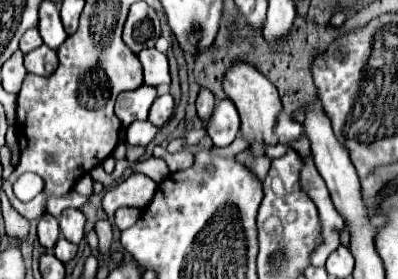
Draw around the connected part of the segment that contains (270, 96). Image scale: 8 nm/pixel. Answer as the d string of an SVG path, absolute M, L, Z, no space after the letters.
M237 63L227 71L223 89L225 89L225 95L235 103L235 107L239 111L241 133L243 133L243 139L249 141L251 153L265 155L265 147L277 143L275 123L277 123L277 115L283 109L277 89L273 87L273 83L269 83L269 79L265 75L261 75L255 67L247 65L247 63Z

